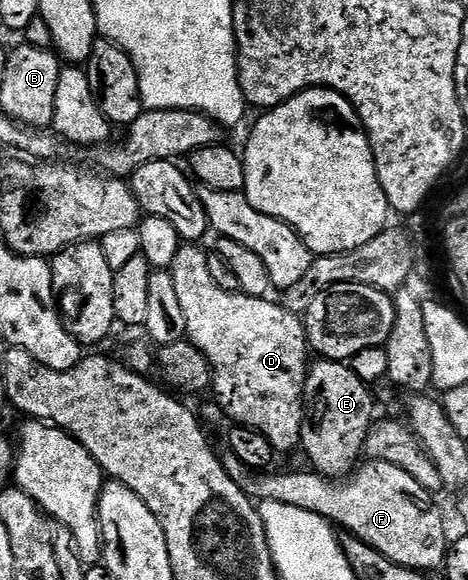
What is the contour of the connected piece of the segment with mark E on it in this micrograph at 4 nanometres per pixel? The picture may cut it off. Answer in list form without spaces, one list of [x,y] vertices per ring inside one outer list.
[[[320,358],[309,367],[304,378],[304,421],[300,443],[302,452],[313,464],[309,465],[321,477],[344,478],[357,467],[368,430],[374,423],[372,392],[373,389],[364,384],[347,363]]]

